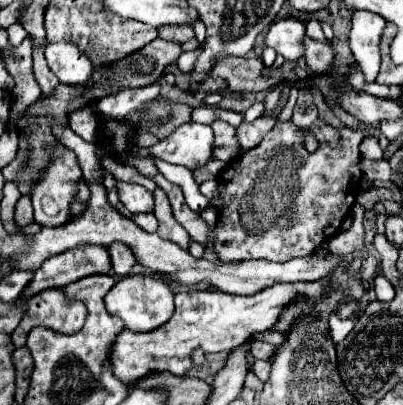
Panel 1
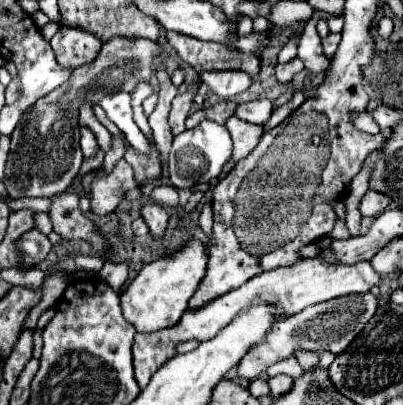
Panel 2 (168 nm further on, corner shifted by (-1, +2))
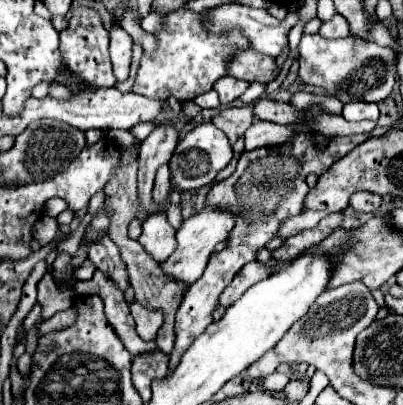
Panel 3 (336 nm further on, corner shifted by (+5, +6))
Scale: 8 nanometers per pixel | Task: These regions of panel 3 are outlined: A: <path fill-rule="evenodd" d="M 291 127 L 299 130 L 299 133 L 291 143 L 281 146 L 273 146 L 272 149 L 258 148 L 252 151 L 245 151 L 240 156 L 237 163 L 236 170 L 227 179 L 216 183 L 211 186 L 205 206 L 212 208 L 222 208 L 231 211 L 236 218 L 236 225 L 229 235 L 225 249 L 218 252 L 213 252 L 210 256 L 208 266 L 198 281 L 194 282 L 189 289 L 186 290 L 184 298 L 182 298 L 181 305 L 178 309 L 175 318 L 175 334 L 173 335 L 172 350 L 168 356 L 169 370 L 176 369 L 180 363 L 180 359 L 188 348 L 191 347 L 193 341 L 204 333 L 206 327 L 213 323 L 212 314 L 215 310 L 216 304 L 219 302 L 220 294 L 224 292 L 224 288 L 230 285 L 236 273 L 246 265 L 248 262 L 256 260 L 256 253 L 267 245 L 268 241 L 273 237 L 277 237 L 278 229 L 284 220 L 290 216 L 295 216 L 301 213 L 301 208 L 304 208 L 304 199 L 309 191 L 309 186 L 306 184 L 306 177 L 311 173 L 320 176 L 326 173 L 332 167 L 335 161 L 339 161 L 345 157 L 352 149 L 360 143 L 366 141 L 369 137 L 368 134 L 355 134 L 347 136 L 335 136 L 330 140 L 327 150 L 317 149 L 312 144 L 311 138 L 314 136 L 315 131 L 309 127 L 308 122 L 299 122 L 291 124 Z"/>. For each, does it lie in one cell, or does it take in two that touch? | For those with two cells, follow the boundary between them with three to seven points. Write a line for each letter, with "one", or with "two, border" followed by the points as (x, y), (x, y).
A: one

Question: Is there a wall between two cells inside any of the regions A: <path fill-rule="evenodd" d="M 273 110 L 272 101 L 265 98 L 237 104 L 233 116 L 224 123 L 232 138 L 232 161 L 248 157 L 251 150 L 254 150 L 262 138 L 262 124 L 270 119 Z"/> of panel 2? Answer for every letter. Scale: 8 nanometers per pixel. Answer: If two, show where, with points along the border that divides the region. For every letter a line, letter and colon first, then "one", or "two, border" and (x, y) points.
A: two, border (233, 116), (247, 121), (261, 125)

